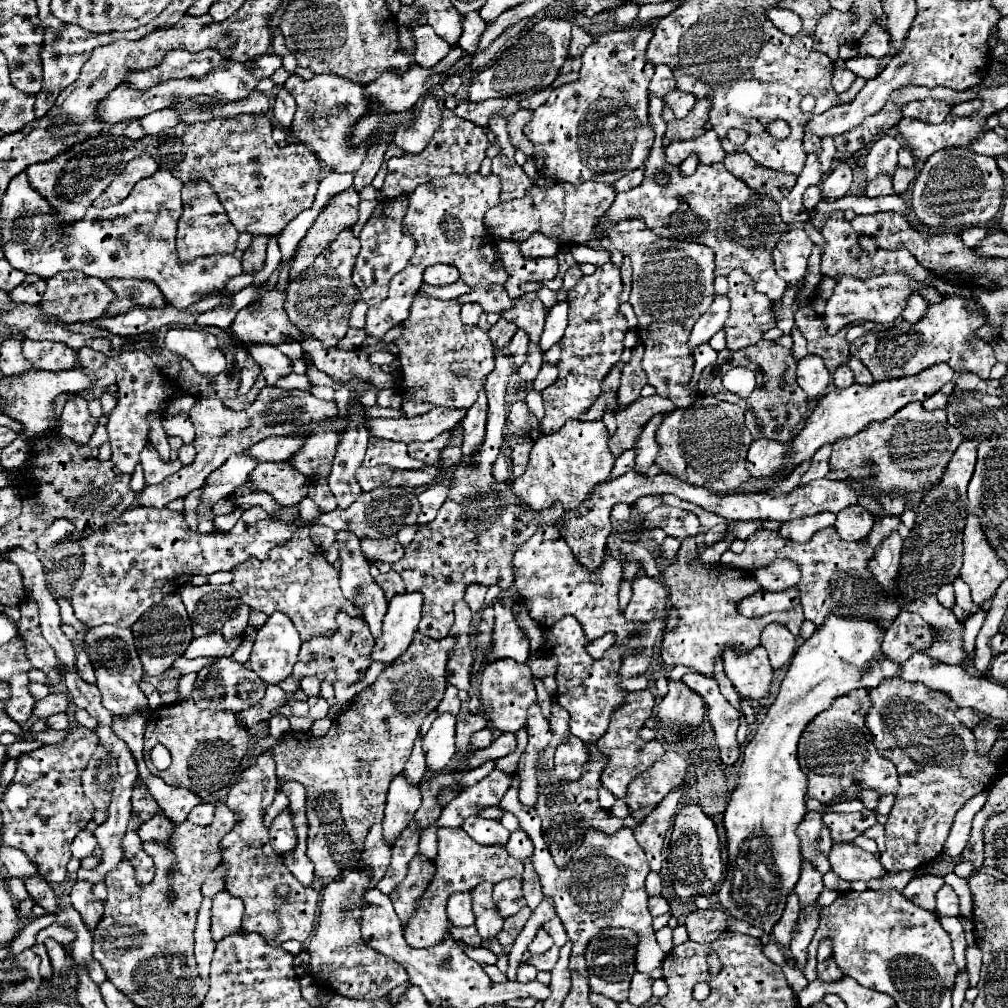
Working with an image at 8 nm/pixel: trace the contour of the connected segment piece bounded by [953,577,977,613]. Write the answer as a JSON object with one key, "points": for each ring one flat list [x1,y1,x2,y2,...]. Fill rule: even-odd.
{"points":[[955,579,953,581,953,589,955,589,955,603,961,605,965,611,969,613,977,613,977,605,971,601,969,597,969,587,963,583,963,579]]}

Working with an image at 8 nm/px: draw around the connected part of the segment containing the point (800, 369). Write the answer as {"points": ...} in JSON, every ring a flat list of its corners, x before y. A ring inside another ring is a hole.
{"points":[[807,355,797,365,797,383,809,397,819,397,829,387,829,371,821,357]]}

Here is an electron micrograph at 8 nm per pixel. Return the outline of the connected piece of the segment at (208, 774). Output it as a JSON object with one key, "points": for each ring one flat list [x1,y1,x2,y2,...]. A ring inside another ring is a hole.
{"points":[[185,699,175,705,163,705,147,717,145,729,145,761,153,775,161,777,165,783,173,787,185,787,199,797,209,797,215,791,229,787,235,775,241,769,241,761,249,749,249,731,237,721,233,711,213,713,209,709,201,711,195,707,191,699],[161,743,171,751,173,763,169,769,159,771,149,761,151,749]]}

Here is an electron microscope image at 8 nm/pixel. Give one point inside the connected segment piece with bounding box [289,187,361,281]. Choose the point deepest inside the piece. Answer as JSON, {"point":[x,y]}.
{"point":[341,212]}

